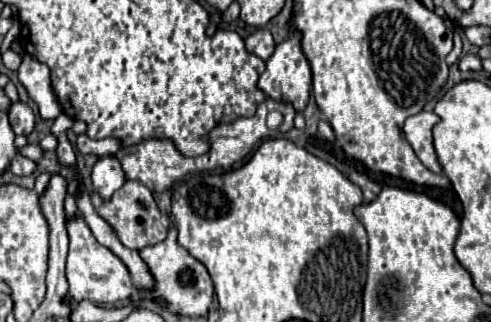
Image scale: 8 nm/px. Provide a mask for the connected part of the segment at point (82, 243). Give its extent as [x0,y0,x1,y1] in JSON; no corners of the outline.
[66,214,134,304]

